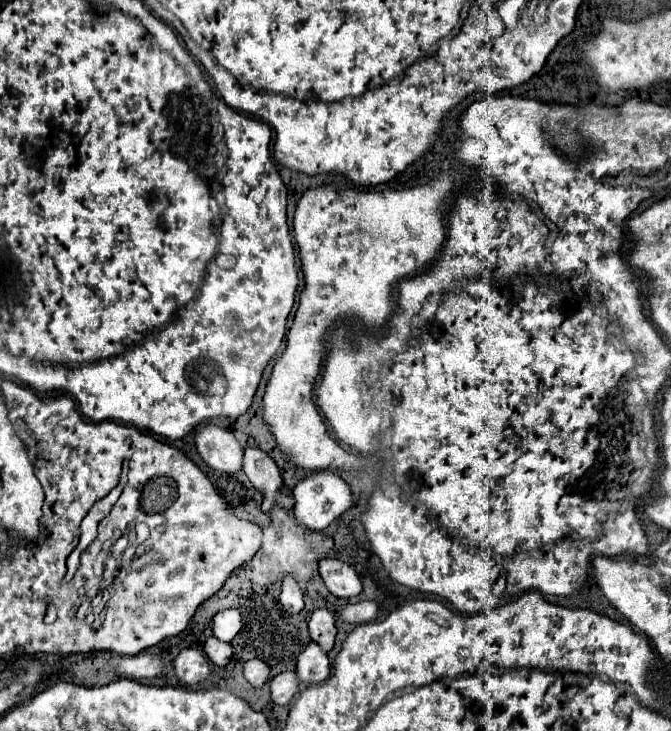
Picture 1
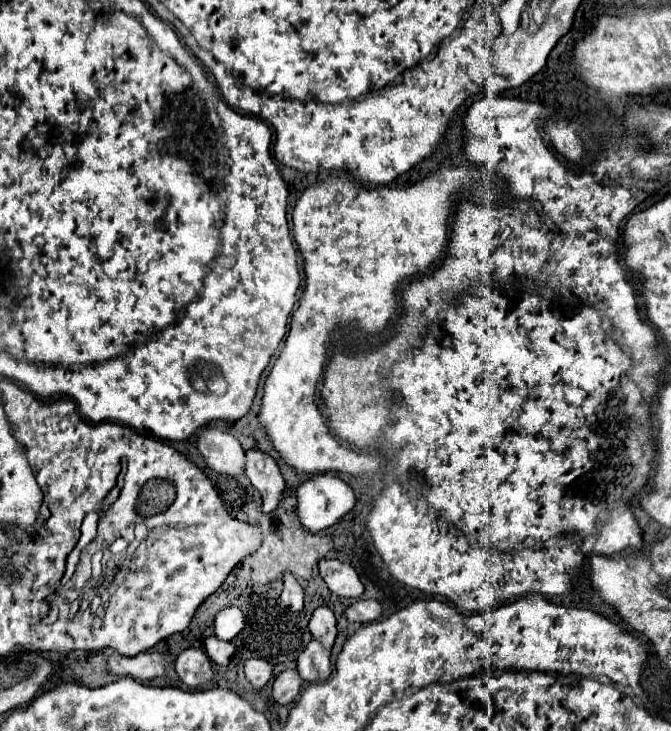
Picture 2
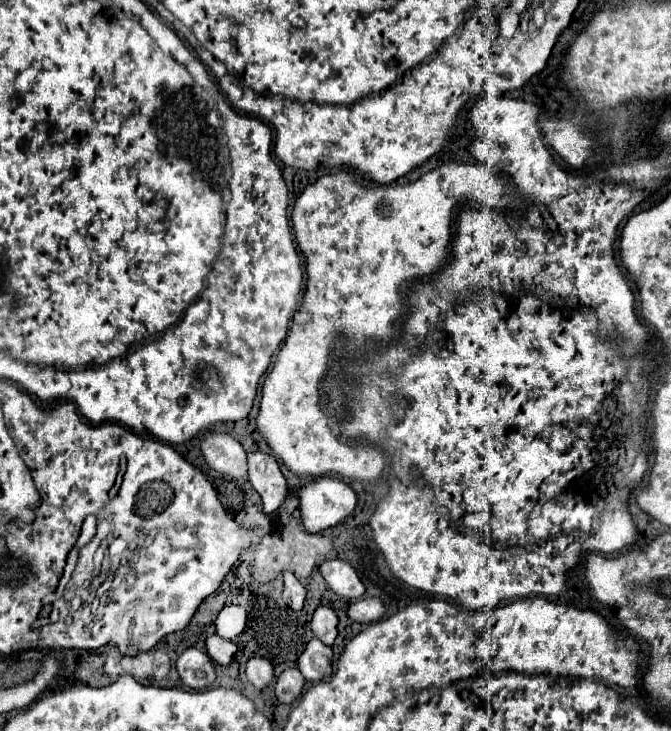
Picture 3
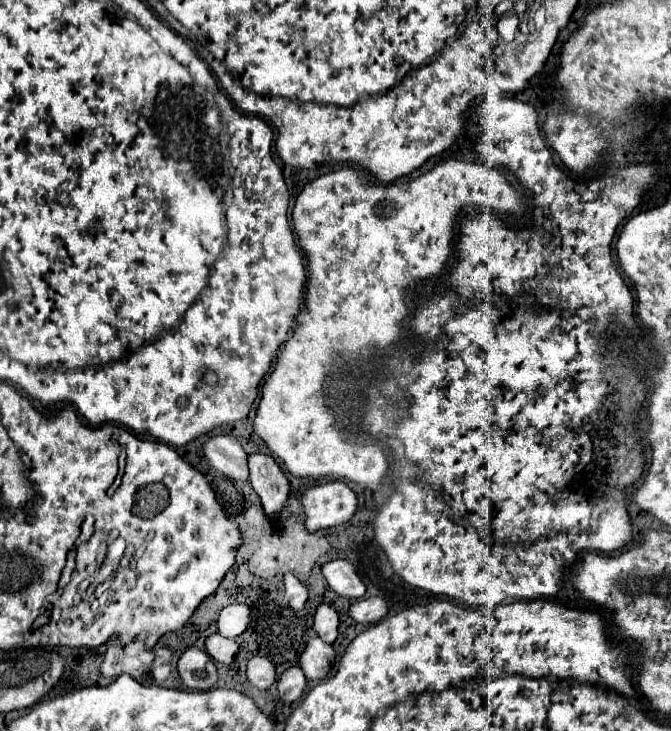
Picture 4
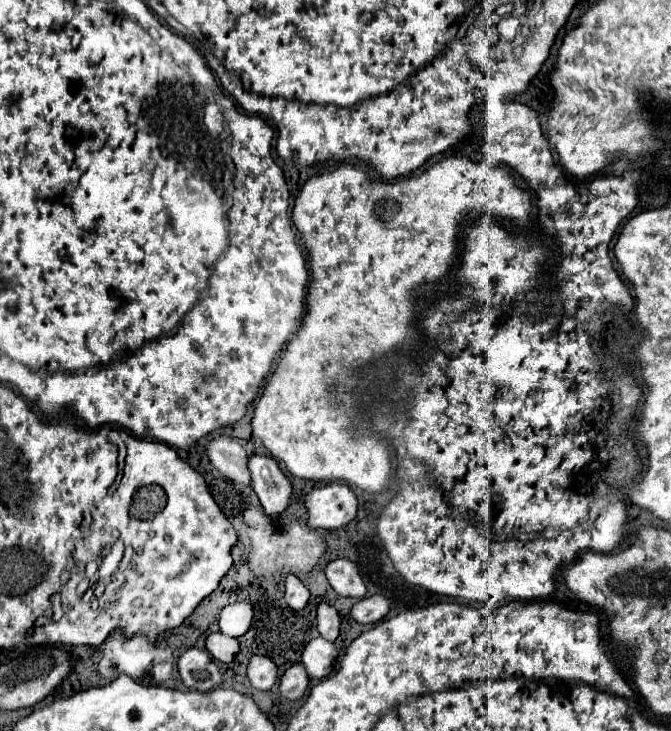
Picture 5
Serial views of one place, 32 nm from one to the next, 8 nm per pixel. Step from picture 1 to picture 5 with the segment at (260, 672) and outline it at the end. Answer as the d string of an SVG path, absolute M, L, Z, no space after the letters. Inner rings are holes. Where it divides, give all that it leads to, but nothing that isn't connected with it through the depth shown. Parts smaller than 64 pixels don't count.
M252 656L248 664L250 684L258 690L270 690L278 680L278 668L268 656Z

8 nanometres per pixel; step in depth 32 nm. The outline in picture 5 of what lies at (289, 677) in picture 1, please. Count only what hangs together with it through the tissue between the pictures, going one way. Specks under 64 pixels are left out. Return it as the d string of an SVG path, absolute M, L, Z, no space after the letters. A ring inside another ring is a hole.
M294 664L280 678L280 694L288 700L300 700L308 684L310 684L310 678L306 674L304 664Z

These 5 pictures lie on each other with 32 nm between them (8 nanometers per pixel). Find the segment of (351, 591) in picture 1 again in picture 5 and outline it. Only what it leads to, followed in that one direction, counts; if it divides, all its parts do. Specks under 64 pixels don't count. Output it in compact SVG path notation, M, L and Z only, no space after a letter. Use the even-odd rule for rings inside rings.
M336 558L326 566L326 576L330 586L340 596L352 596L352 598L364 598L366 584L360 576L358 566L348 558Z

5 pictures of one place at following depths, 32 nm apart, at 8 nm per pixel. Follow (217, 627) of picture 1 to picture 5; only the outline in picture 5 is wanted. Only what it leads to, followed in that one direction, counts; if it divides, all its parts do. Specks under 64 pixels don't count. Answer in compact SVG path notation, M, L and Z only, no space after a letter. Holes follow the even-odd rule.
M250 602L228 604L220 614L220 632L232 638L238 638L248 632L254 620L254 608Z

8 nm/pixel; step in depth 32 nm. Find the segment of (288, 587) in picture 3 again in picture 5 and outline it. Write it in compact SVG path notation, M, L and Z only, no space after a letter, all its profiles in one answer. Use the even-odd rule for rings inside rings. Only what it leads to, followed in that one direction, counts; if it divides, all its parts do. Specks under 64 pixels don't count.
M288 574L286 578L286 594L284 594L288 606L292 606L294 610L304 610L304 606L310 600L310 590L304 586L302 580L298 580L296 576Z

